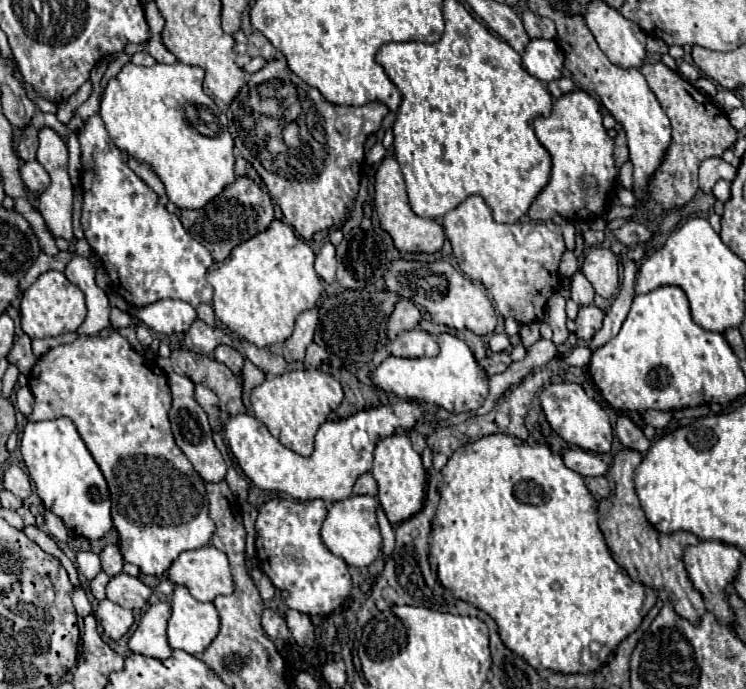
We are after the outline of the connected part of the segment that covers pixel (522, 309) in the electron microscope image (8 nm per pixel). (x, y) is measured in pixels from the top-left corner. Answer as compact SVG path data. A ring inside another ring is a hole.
M469 196L461 206L445 214L443 228L463 274L479 280L489 290L503 318L513 318L519 324L531 324L541 318L547 300L559 288L559 264L565 242L557 224L499 224L481 196Z

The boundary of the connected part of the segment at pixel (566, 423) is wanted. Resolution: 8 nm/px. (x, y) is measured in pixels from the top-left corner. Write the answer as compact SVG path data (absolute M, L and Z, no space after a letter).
M573 382L549 384L543 388L539 398L541 398L541 406L547 422L565 442L595 454L605 454L611 450L611 444L613 444L611 420L605 414L605 410L595 400L591 400L579 384L573 384Z

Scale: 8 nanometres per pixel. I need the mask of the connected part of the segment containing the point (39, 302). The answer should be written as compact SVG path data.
M49 270L41 274L21 298L21 326L29 338L47 338L65 332L75 332L83 320L85 320L85 296L75 284L67 280L63 272Z

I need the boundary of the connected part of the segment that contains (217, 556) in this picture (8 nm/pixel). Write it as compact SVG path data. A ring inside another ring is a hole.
M211 544L203 546L199 550L183 552L169 568L169 580L173 580L175 584L181 584L181 586L187 586L189 592L193 594L193 598L197 598L199 602L213 602L217 596L233 592L233 576L231 576L229 560L221 550L217 550Z

